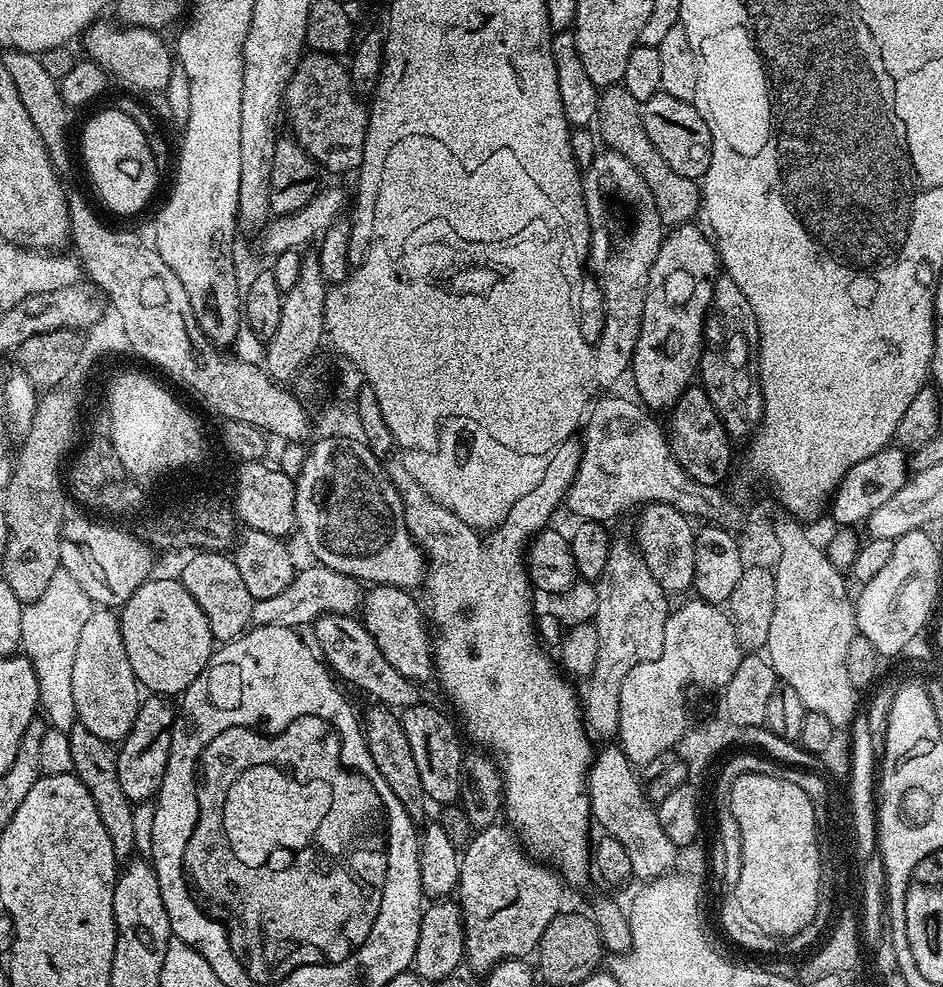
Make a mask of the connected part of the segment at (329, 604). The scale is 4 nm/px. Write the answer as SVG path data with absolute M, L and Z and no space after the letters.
M315 562L309 564L309 568L301 567L297 571L290 586L286 586L282 594L274 594L274 598L252 601L251 623L255 627L286 626L290 630L296 630L301 627L299 624L311 625L323 613L351 616L361 607L361 581L356 580L353 576L342 574L338 570L332 570L324 564Z

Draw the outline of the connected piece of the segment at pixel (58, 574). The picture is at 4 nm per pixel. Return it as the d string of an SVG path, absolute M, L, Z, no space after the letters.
M60 567L50 578L49 585L41 598L29 601L22 612L21 651L31 662L38 678L40 708L49 727L68 732L78 722L73 698L73 666L75 651L78 650L79 632L94 611L94 603L84 594L78 582L66 569Z

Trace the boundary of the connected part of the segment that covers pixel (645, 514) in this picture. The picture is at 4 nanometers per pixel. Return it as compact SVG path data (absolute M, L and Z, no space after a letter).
M646 504L639 512L634 543L644 555L646 566L650 566L650 574L654 574L665 593L689 591L694 582L696 532L692 528L693 521L669 504Z

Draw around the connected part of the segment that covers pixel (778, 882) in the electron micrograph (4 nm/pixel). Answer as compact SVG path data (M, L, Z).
M742 774L742 778L734 778L734 786L730 786L730 790L726 793L728 800L728 808L730 811L730 819L738 822L738 827L741 831L741 864L738 875L735 877L736 889L734 895L738 902L742 904L743 910L746 910L747 917L754 922L754 926L758 926L766 934L771 932L792 932L798 934L798 930L802 930L812 920L812 908L816 905L816 843L812 837L812 816L813 805L809 803L804 793L799 786L794 782L788 782L783 775L770 774Z

